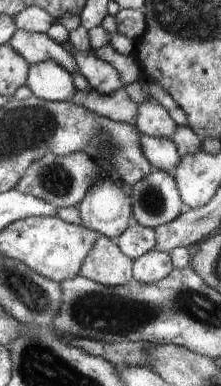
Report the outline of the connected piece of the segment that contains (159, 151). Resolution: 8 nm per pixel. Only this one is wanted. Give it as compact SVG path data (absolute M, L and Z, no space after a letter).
M139 134L139 147L148 162L152 164L152 168L173 175L179 157L170 139L165 137L151 138Z

